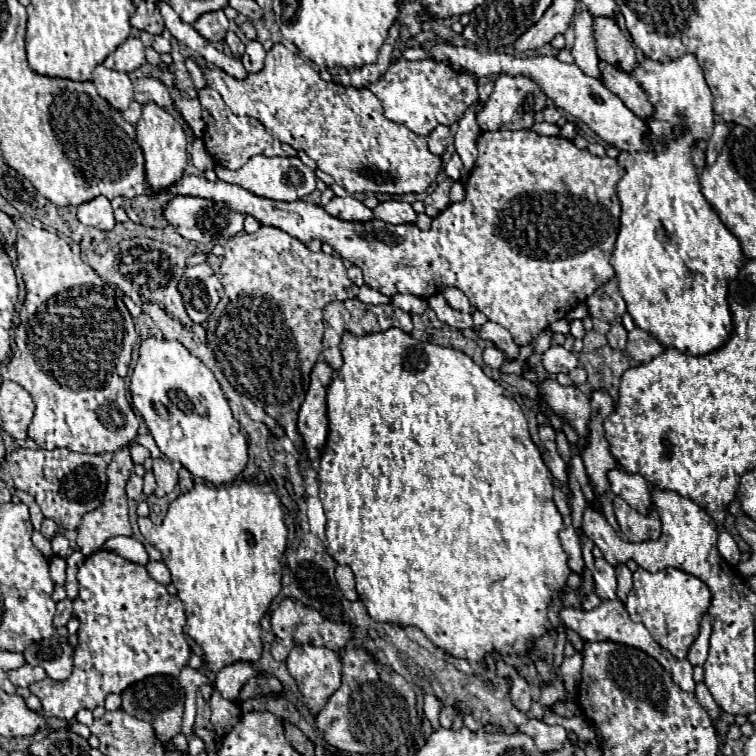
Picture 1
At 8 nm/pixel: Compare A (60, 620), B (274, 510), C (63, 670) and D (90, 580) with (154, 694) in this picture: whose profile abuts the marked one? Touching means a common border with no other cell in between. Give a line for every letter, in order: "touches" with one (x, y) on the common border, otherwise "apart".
A: apart
B: apart
C: apart
D: touches (147, 677)

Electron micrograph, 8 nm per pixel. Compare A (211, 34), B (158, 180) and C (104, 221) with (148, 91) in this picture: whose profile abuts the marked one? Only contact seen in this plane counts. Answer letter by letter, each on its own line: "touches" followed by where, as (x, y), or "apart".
A: apart
B: touches (155, 104)
C: apart

